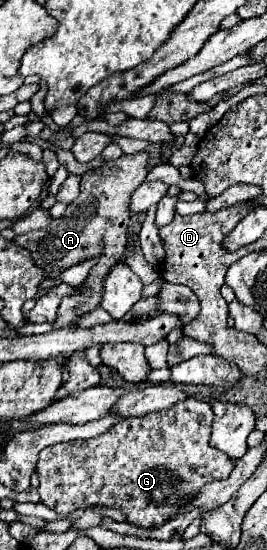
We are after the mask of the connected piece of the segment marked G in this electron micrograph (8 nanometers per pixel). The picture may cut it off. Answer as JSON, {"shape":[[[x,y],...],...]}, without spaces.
{"shape":[[[187,398],[173,404],[171,408],[135,420],[123,420],[97,438],[51,444],[43,448],[37,462],[37,474],[41,480],[41,502],[47,508],[55,510],[59,518],[69,516],[79,508],[89,508],[91,504],[103,504],[123,510],[127,514],[127,522],[133,526],[139,526],[143,530],[159,528],[167,520],[171,520],[175,512],[179,512],[179,504],[187,500],[187,494],[195,492],[195,488],[201,488],[211,480],[221,480],[223,476],[229,476],[231,468],[235,466],[231,464],[231,460],[227,460],[227,456],[223,456],[223,452],[215,452],[215,448],[209,446],[211,420],[213,412],[209,402]]]}

